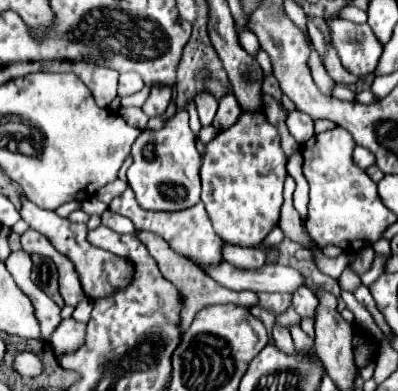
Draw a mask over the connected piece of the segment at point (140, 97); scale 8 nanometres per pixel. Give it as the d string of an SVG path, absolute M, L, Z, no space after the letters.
M142 88L140 92L128 96L128 98L120 98L120 106L142 106L144 100L148 96L148 88Z

